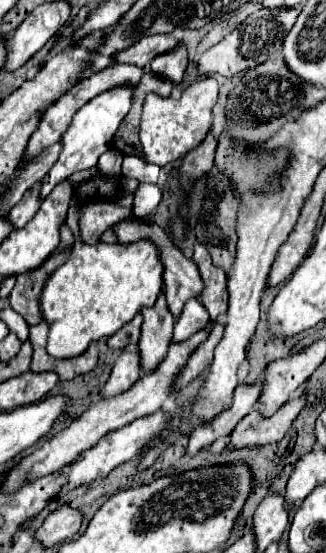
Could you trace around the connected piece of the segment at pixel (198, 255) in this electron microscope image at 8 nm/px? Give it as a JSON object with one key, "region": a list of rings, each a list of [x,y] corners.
{"region":[[[201,244],[195,246],[193,260],[199,264],[201,278],[205,282],[205,290],[201,294],[201,302],[207,308],[207,312],[211,314],[211,320],[215,322],[215,320],[223,318],[225,312],[227,312],[227,300],[229,300],[227,274],[221,268],[213,266],[209,252]]]}

